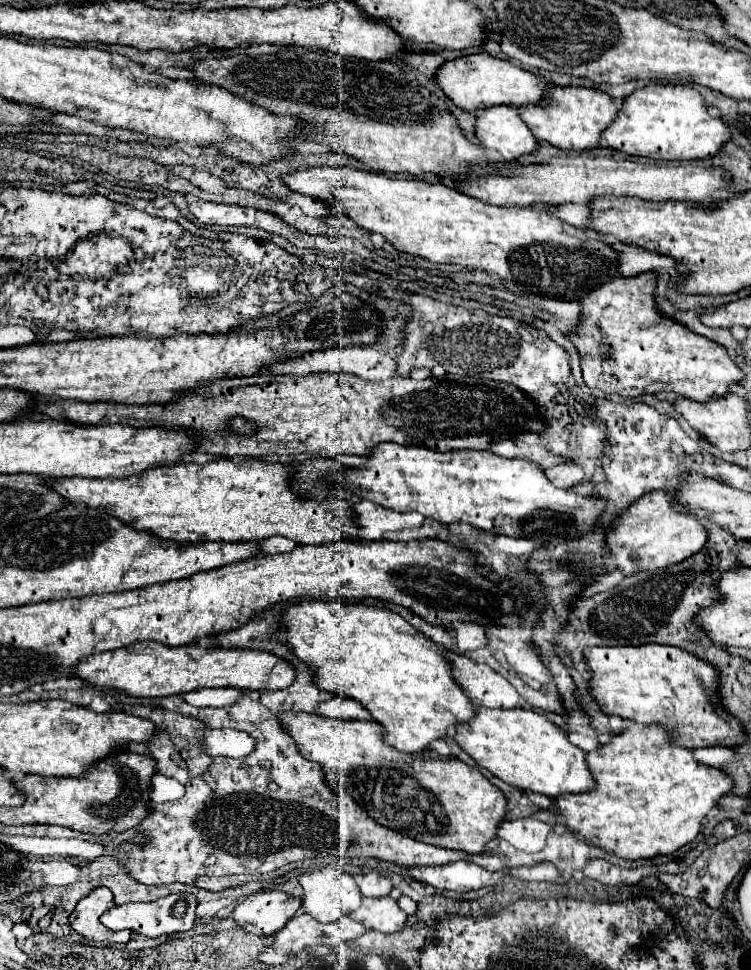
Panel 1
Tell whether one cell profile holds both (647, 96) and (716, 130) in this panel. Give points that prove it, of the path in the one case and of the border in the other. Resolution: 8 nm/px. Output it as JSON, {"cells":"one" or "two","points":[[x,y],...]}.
{"cells":"one","points":[[660,104],[677,129]]}

